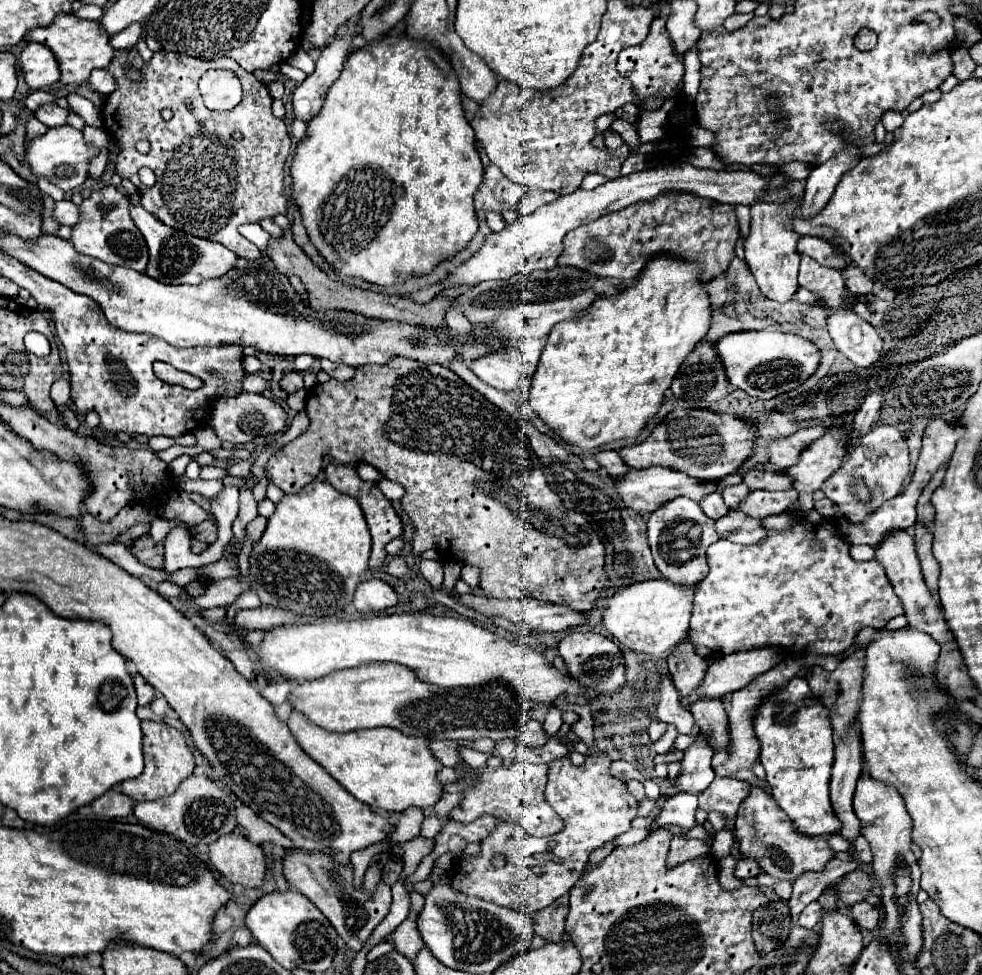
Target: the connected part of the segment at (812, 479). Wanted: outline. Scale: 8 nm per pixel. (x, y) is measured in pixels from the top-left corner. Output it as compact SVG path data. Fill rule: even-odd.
M834 431L816 439L806 451L800 453L798 463L784 471L786 475L790 475L790 479L794 479L792 487L800 493L800 503L804 507L814 507L812 491L820 489L820 485L842 465L844 455L846 433Z

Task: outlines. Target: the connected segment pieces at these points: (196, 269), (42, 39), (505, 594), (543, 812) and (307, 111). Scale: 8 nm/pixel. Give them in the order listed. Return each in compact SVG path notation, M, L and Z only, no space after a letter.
M130 203L130 217L138 225L138 229L142 231L142 235L146 239L146 245L148 245L148 251L150 251L150 261L148 261L148 267L146 267L146 275L160 281L160 283L198 285L202 281L222 277L230 269L236 267L238 257L230 249L226 249L222 243L170 229L160 219L154 219L154 215L150 215L142 205L132 205Z
M64 13L54 17L54 23L50 27L34 27L34 31L26 33L24 41L36 41L46 45L60 67L60 81L64 85L82 85L88 81L90 71L94 69L104 69L110 59L114 57L114 49L108 45L108 35L98 27L96 21L88 19L78 19L72 13Z
M394 357L386 365L362 365L356 369L354 379L342 383L336 379L330 379L328 383L318 383L308 391L306 399L306 413L310 419L310 427L306 433L302 433L298 439L276 451L268 463L268 481L276 487L280 487L284 493L298 493L304 485L312 482L322 467L322 455L330 455L336 461L344 465L356 465L356 463L368 463L376 467L386 479L396 481L404 487L404 497L402 497L402 511L410 517L412 527L414 527L414 537L412 537L412 553L420 557L424 551L434 549L440 555L442 563L462 563L462 565L474 565L480 569L480 587L488 597L496 599L540 599L548 603L558 603L564 607L570 607L574 611L588 611L594 607L596 597L604 587L608 587L608 577L604 573L604 545L600 543L598 535L592 531L592 527L584 521L584 517L576 511L566 511L560 497L554 495L554 491L548 487L546 479L542 477L538 457L534 455L532 447L528 445L528 435L520 427L520 421L512 419L492 403L488 403L476 389L466 385L456 373L450 369L436 365L436 363L418 363L412 359L402 359Z
M464 759L454 765L454 771L460 779L466 779L470 775L478 775L478 781L472 783L460 799L460 805L452 809L452 819L460 823L472 823L484 813L496 815L504 821L514 821L524 827L524 831L532 837L548 837L562 829L562 819L550 809L550 805L544 801L544 787L548 777L548 763L526 763L526 761L513 761L510 767L488 767L488 769L470 769Z
M348 21L346 33L322 49L316 61L316 71L308 75L302 85L296 87L294 113L298 119L310 121L320 111L329 87L340 77L342 63L350 53L350 39L358 31L360 27L356 25L356 21Z

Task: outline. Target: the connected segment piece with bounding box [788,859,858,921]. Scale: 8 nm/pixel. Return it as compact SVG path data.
M832 859L830 861L830 867L826 867L826 871L820 871L820 873L802 873L794 883L792 883L792 897L788 901L790 905L790 913L792 913L792 919L796 921L800 911L816 901L822 891L826 891L826 887L830 887L830 883L834 883L836 879L840 879L842 875L854 871L858 867L856 861L840 861L840 859Z

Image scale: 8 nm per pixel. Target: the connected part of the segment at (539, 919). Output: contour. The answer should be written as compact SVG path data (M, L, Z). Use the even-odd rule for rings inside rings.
M570 895L558 897L550 907L544 907L542 911L536 911L534 915L534 933L544 937L546 941L560 941L564 935L564 919L568 907Z

